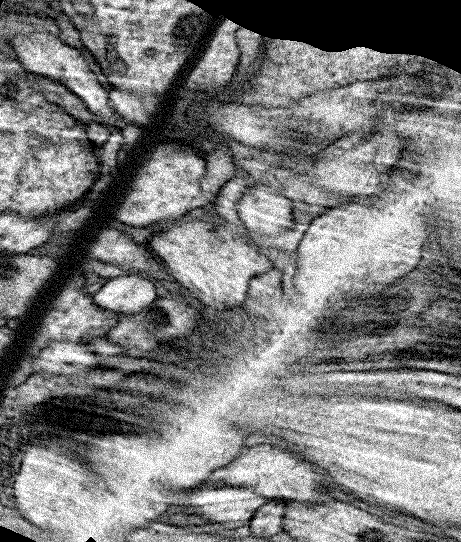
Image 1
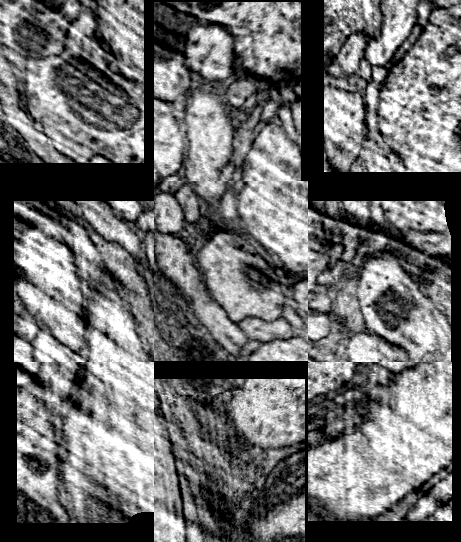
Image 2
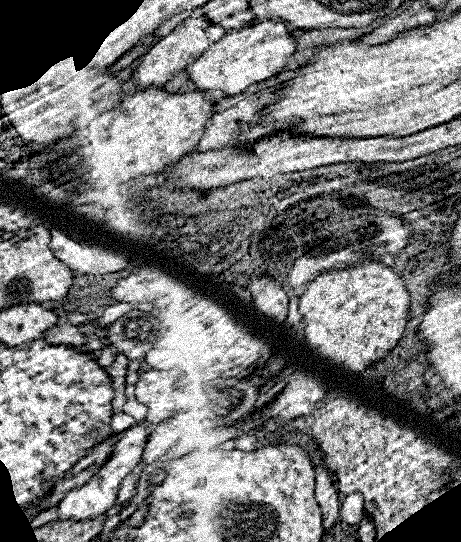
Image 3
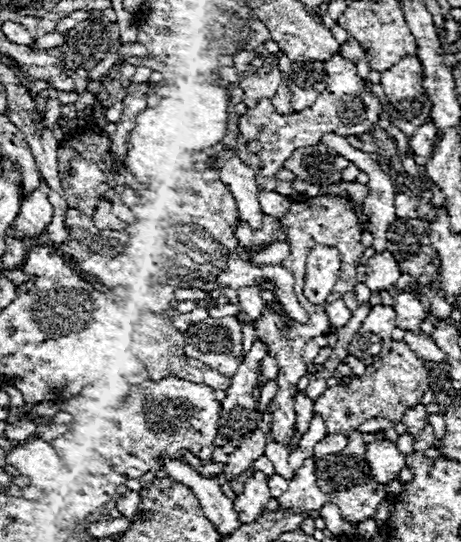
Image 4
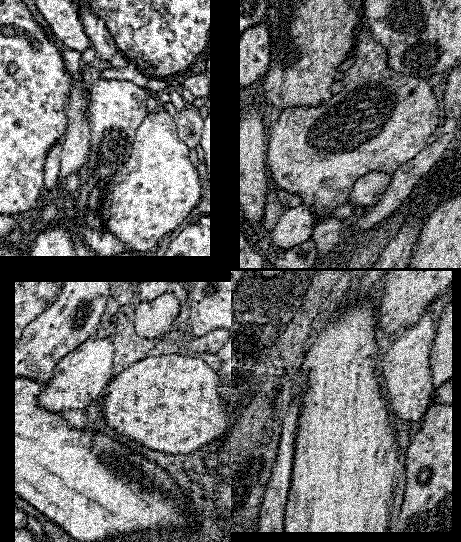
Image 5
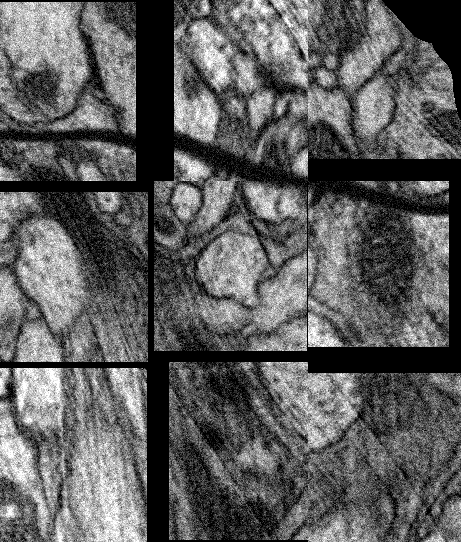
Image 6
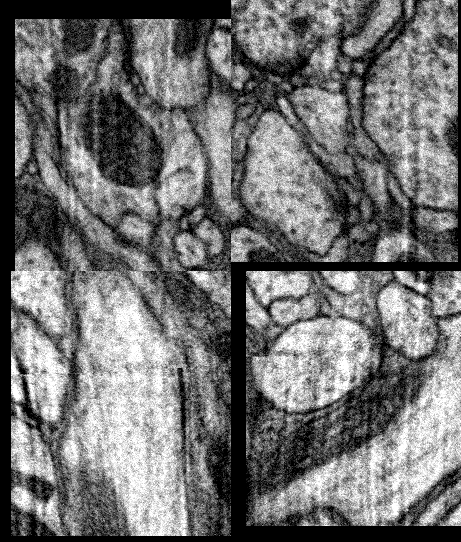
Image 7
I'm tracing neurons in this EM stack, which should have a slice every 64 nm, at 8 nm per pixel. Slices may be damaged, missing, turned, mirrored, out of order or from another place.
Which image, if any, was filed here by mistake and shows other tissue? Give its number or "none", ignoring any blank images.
4

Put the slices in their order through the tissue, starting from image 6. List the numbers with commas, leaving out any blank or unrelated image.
6, 3, 1, 5, 2, 7

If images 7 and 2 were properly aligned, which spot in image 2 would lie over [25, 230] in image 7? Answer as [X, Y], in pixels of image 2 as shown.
[27, 208]

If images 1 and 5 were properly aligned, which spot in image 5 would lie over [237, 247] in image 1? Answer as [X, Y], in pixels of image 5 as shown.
[204, 307]

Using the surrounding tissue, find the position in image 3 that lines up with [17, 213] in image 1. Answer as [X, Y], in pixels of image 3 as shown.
[28, 349]

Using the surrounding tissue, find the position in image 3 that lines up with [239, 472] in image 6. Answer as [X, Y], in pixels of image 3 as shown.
[399, 210]

